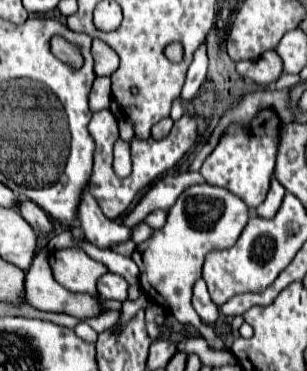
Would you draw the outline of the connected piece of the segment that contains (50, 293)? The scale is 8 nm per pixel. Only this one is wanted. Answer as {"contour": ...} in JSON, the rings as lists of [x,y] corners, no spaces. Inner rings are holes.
{"contour":[[[41,247],[25,273],[25,287],[21,299],[41,311],[51,313],[67,313],[79,319],[95,317],[103,309],[97,305],[95,297],[85,293],[69,293],[65,287],[53,281],[49,263],[47,263],[47,247]]]}

